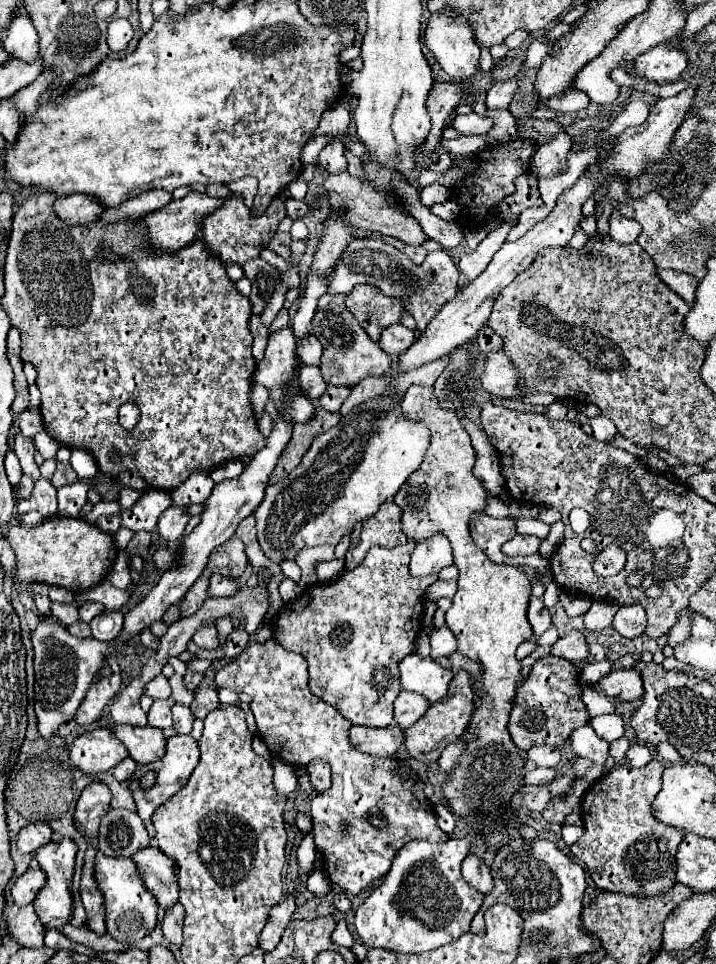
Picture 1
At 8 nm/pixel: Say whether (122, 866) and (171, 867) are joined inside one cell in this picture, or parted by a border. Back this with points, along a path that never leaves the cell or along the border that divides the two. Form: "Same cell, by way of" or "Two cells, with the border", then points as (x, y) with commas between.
Two cells, with the border (132, 858), (137, 866), (140, 878), (143, 878), (144, 886), (154, 895), (160, 909)

